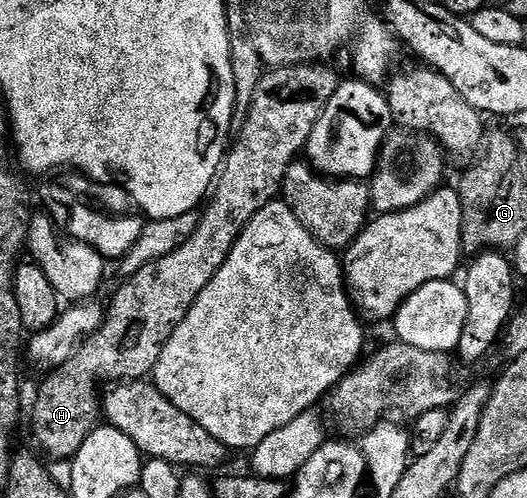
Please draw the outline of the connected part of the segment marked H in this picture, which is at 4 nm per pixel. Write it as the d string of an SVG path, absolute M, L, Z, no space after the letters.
M303 63L274 67L263 76L260 87L256 89L254 102L250 104L248 115L241 122L236 136L226 154L226 160L216 181L216 188L202 213L202 219L196 231L172 255L140 267L118 289L110 309L105 310L102 325L92 336L83 341L81 347L60 368L53 370L42 385L38 398L34 401L34 437L42 447L41 452L50 459L73 459L76 451L84 447L84 439L100 424L100 389L98 385L121 383L123 381L141 381L153 374L160 359L160 351L172 339L172 331L188 315L192 303L212 283L216 271L224 267L238 237L248 223L268 203L279 200L284 175L290 164L305 150L308 139L316 123L325 113L332 95L338 90L340 77L337 77L326 63Z

